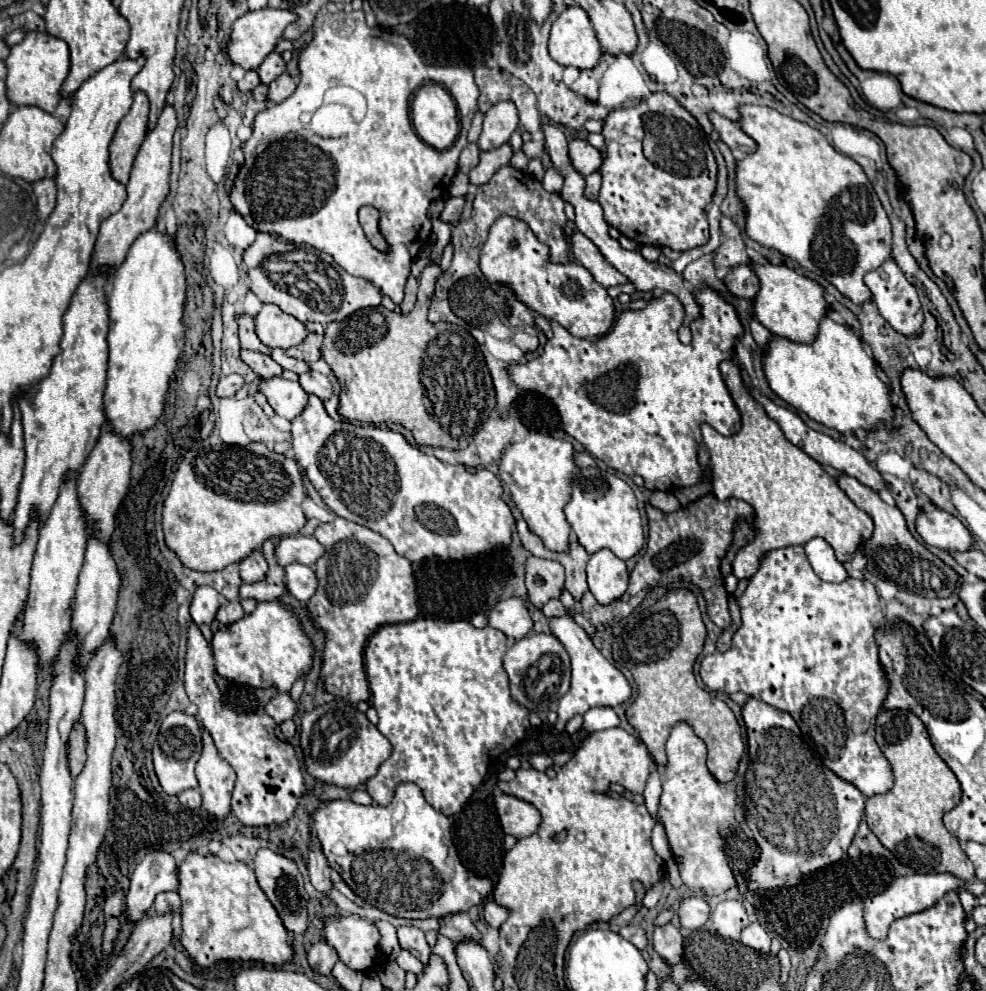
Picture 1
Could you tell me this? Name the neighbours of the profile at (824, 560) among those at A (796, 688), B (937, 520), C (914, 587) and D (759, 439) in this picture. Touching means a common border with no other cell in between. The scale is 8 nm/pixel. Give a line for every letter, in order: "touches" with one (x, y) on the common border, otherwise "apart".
A: touches (817, 574)
B: apart
C: apart
D: touches (830, 545)

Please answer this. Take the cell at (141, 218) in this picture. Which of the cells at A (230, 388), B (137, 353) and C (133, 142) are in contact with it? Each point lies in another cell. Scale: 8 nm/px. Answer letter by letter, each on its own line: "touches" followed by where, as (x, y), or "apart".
A: apart
B: touches (133, 242)
C: touches (135, 157)

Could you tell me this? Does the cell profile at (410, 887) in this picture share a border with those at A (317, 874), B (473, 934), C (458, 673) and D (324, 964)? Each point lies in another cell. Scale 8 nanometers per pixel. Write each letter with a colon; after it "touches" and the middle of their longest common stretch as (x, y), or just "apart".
A: touches (324, 854)
B: touches (450, 914)
C: touches (423, 796)
D: apart

